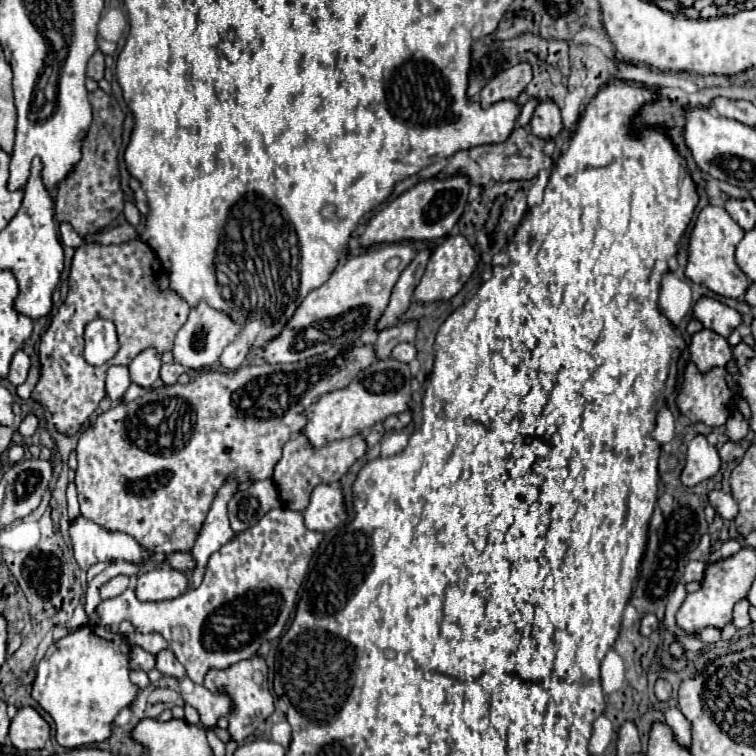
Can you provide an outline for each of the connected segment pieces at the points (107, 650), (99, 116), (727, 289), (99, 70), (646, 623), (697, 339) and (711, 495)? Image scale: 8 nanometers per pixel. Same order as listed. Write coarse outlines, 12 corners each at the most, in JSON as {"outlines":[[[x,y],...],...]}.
{"outlines":[[[82,626],[38,664],[56,740],[110,738],[138,688],[116,638]],[[100,88],[82,158],[56,186],[56,220],[80,236],[124,210],[124,112]],[[708,204],[690,232],[686,278],[728,298],[750,286],[734,260],[744,230]],[[104,54],[88,60],[86,74],[96,82],[104,78]],[[648,613],[642,618],[640,634],[650,636],[658,629],[659,620],[655,614]],[[700,330],[690,358],[700,372],[724,368],[732,358],[726,338]],[[720,490],[708,492],[710,506],[724,518],[738,514],[738,504]]]}

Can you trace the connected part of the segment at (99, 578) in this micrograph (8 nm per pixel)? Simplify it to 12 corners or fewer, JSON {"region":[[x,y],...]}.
{"region":[[124,560],[98,562],[86,572],[86,614],[96,626],[98,590],[110,576],[136,576],[140,566]]}

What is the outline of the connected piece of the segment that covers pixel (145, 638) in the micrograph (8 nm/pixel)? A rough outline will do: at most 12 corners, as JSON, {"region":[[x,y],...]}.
{"region":[[138,634],[128,636],[130,644],[142,646],[154,656],[168,648],[168,642],[160,634]]}

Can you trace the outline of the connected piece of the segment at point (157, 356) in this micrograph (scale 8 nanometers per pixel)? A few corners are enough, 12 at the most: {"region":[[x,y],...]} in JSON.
{"region":[[156,348],[130,362],[130,378],[152,388],[160,376],[162,354]]}

